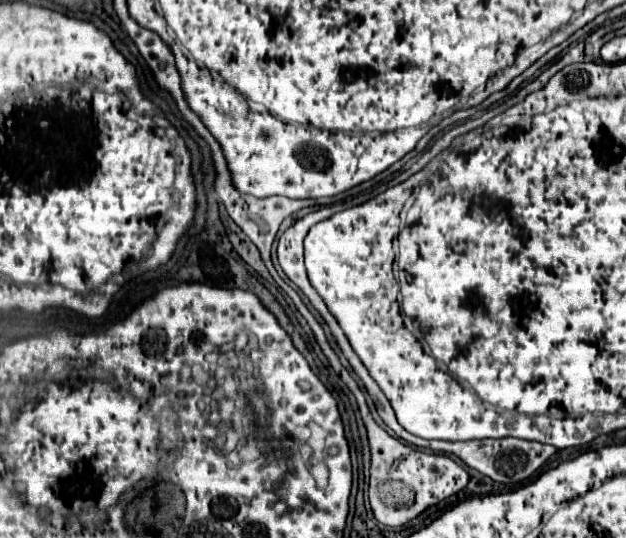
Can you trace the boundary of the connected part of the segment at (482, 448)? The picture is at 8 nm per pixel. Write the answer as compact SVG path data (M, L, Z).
M485 438L485 440L467 440L467 442L443 442L443 440L431 440L429 444L431 450L435 452L449 452L459 456L469 468L489 476L495 482L503 484L519 484L525 478L529 478L535 470L539 470L545 460L555 454L555 448L549 444L541 442L529 442L529 440L519 440L519 438L505 438L505 450L503 450L503 440L499 438Z

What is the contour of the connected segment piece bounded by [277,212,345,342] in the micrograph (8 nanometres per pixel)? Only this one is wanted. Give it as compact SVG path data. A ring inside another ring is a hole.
M317 212L313 214L307 214L305 218L297 220L281 238L279 238L279 248L277 248L277 254L279 254L279 264L283 268L283 272L287 274L287 278L301 288L301 292L309 298L309 302L313 304L313 308L323 316L323 320L327 322L335 342L341 342L341 338L345 338L343 332L339 332L339 324L335 322L335 318L329 314L329 310L323 306L323 300L319 298L319 294L315 294L313 286L309 284L307 280L307 272L305 272L305 266L303 266L303 238L307 236L309 232L309 226L317 224L319 222L319 216Z

